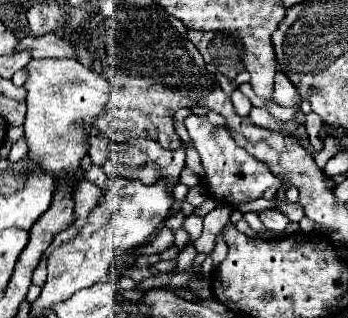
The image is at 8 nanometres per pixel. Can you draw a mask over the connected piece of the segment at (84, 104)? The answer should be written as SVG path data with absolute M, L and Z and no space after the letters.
M32 59L24 67L28 79L24 83L24 89L28 93L26 97L26 121L24 121L24 137L28 141L28 157L38 159L38 163L44 167L44 171L54 173L56 177L60 171L74 173L80 169L82 157L88 153L88 135L84 135L84 129L92 127L98 113L104 111L106 101L110 99L110 83L102 75L94 75L94 71L82 67L74 59Z

